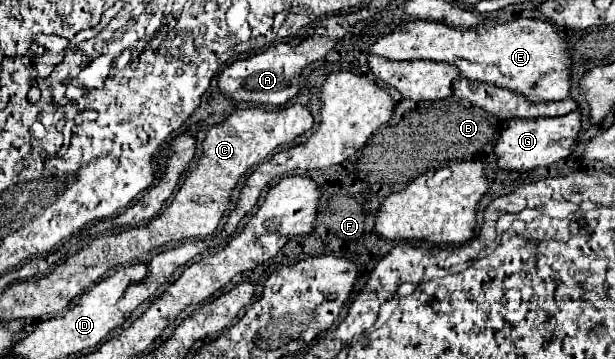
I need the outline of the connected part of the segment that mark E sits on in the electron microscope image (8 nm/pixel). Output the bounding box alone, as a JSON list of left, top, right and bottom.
[368,18,570,102]

